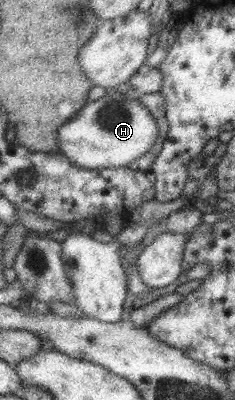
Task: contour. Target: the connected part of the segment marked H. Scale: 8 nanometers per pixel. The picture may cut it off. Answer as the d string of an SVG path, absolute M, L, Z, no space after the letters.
M123 91L110 92L83 105L73 118L56 130L58 152L75 166L87 170L126 166L143 154L156 139L156 124L136 99L125 99Z

